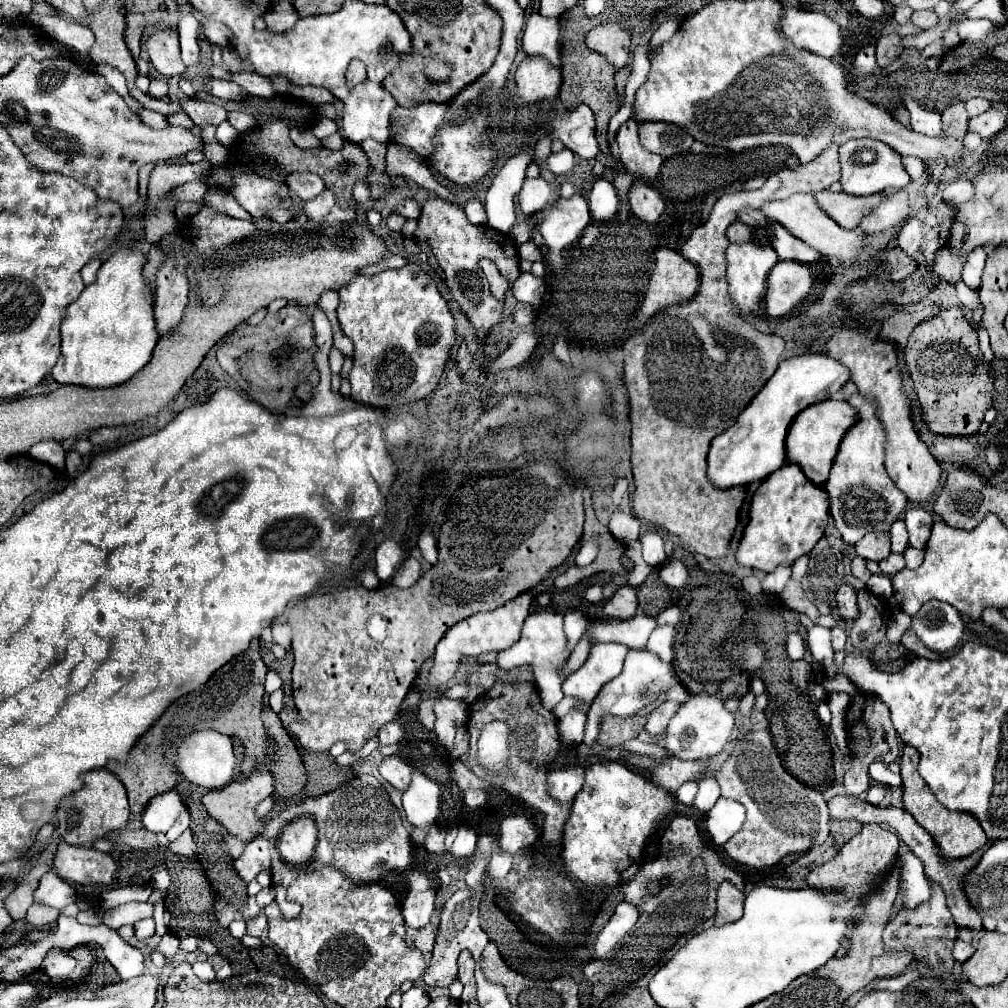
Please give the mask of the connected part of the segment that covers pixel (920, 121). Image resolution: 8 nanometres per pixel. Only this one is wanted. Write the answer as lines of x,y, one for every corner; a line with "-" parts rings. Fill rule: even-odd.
905,96
905,108
911,112
911,126
925,136
937,136
941,132
941,114
923,110
915,100

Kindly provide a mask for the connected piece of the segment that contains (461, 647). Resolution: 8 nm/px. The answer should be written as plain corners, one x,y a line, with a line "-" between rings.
519,594
515,600
511,600
509,604
503,604
501,608
489,610
489,612
477,612
465,620
461,620
457,626
449,628
449,632
439,640
437,648
435,648
435,664
431,670
431,688
447,688
457,672
459,660
463,656
479,656
483,652
501,652
505,648
509,648
513,642
519,640
519,632
521,626
525,622
525,618
529,616
529,608
531,608
533,596
531,594

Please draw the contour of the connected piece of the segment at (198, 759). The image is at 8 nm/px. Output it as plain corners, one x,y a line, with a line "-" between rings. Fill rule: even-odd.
197,730
185,736
183,742
179,744
175,764
177,764
177,772
181,772
181,778
185,778
187,782
203,786
207,790
219,790
229,784
235,768
231,738
215,730

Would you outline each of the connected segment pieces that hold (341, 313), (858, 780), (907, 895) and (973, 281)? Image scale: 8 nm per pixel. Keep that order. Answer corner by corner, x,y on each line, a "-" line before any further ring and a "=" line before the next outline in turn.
407,264
401,270
385,270
373,276
357,276
339,290
341,302
337,306
337,318
341,330
353,342
353,370
349,374
351,398
355,402
389,408
395,402
417,402
429,396
443,374
449,350
455,342
453,314
437,290
437,284
417,266
=
835,676
835,678
827,678
823,682
823,688
829,692
845,692
851,698
851,704
847,708
847,730
849,730
849,742
847,742
847,750
849,750
849,768
845,772
845,788
847,794
855,794
861,796
863,792
869,790
871,786
871,776
869,776
869,764
873,764
873,760
889,766
891,762
897,760
899,752
899,736
891,724
889,718
889,708
883,704
883,700
879,696
873,694
863,694
859,692
851,680
847,680
845,676
=
913,852
897,854
899,860
899,878
901,878
901,904
913,908
923,900
929,900
929,882
923,870
921,860
=
976,248
971,254
967,254
967,264
963,268
963,282
975,292
979,292
981,288
981,278
986,263
987,255
983,250
984,248

